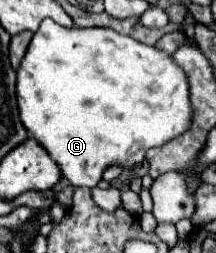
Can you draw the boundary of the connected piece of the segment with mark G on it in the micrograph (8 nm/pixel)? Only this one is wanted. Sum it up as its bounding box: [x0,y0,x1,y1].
[18,20,192,188]

